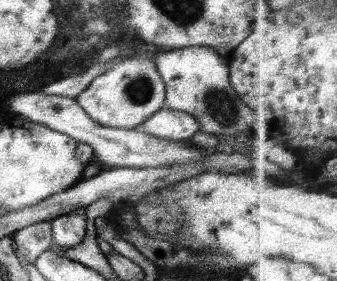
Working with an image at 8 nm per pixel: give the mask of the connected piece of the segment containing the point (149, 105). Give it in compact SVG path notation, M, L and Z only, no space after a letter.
M145 52L131 54L115 62L79 94L77 101L81 108L97 123L103 126L134 129L163 107L165 84L157 71L157 66Z

